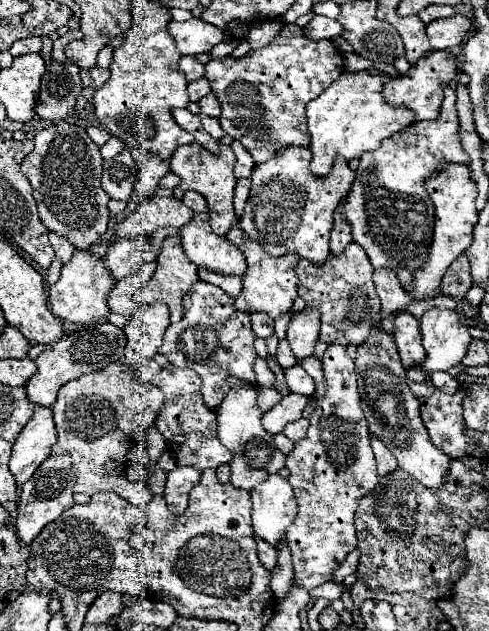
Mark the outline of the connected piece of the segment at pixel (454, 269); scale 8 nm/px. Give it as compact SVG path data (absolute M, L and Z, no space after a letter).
M461 255L445 271L445 277L439 285L439 291L455 301L463 301L467 291L471 289L471 285L473 285L473 279L469 273L469 261L465 255Z

